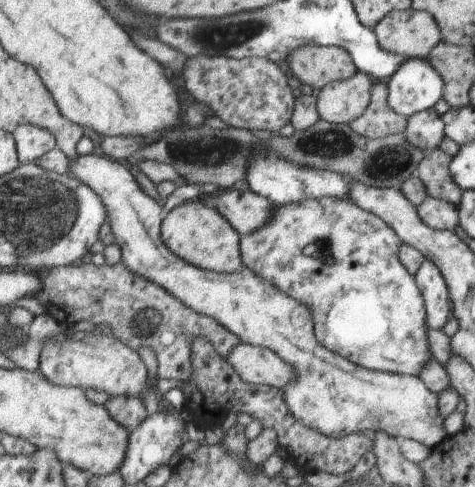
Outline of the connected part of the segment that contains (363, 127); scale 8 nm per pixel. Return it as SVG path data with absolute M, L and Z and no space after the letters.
M378 81L372 89L372 99L368 108L356 117L357 121L351 120L348 126L357 135L366 137L368 140L403 132L406 128L405 117L389 109L387 97L387 82Z

